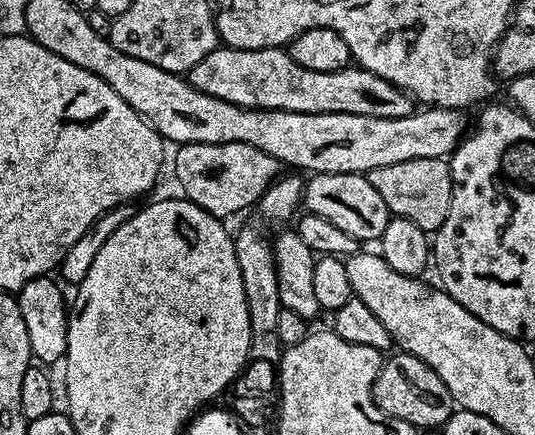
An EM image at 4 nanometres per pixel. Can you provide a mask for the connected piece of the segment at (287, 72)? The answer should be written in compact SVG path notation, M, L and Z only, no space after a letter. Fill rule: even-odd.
M219 46L203 62L199 62L187 74L190 84L199 90L219 98L223 102L231 102L244 108L270 108L271 110L287 110L303 114L323 114L338 112L339 114L361 114L371 118L403 118L415 111L415 101L408 92L388 84L383 78L371 74L360 66L350 66L338 72L315 72L299 66L290 58L284 47L260 48L259 50L239 50Z

